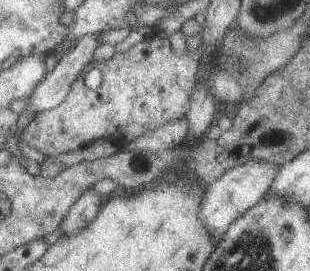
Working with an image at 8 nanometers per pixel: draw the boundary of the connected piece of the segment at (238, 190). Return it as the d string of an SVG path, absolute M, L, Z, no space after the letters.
M253 159L228 171L222 178L215 180L206 188L206 198L202 200L199 219L207 229L210 229L210 234L215 241L219 243L223 241L232 224L266 198L271 184L278 176L279 167L279 165Z

